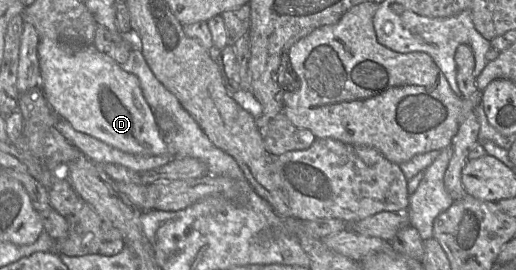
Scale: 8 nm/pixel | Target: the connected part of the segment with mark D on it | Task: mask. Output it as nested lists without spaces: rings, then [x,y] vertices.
[[[40,38],[37,53],[41,74],[40,88],[50,108],[59,118],[67,120],[75,130],[127,153],[171,155],[170,146],[157,126],[154,112],[146,102],[135,75],[124,71],[112,58],[98,51],[94,44],[76,46],[50,38]]]

